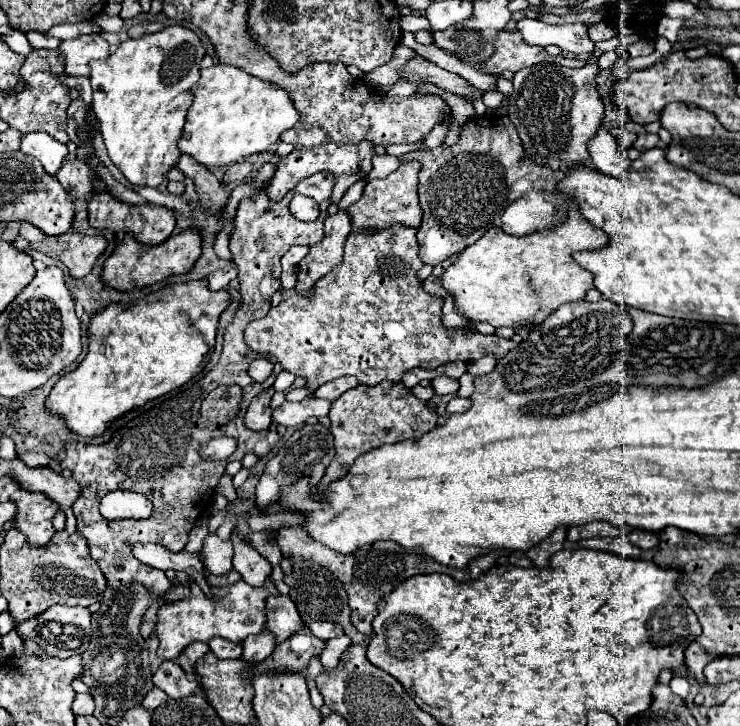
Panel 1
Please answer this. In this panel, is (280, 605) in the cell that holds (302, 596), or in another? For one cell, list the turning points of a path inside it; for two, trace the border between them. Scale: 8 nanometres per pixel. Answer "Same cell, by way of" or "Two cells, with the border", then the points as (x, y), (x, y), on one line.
Two cells, with the border (289, 595), (291, 597), (291, 600), (295, 603), (295, 606), (297, 607), (300, 619), (303, 619), (303, 622), (306, 625)

